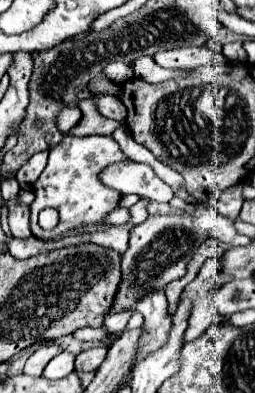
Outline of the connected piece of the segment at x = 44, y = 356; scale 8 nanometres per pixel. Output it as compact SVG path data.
M54 342L40 346L26 362L24 372L28 372L30 376L40 376L44 366L48 364L55 356L57 356L57 344Z

